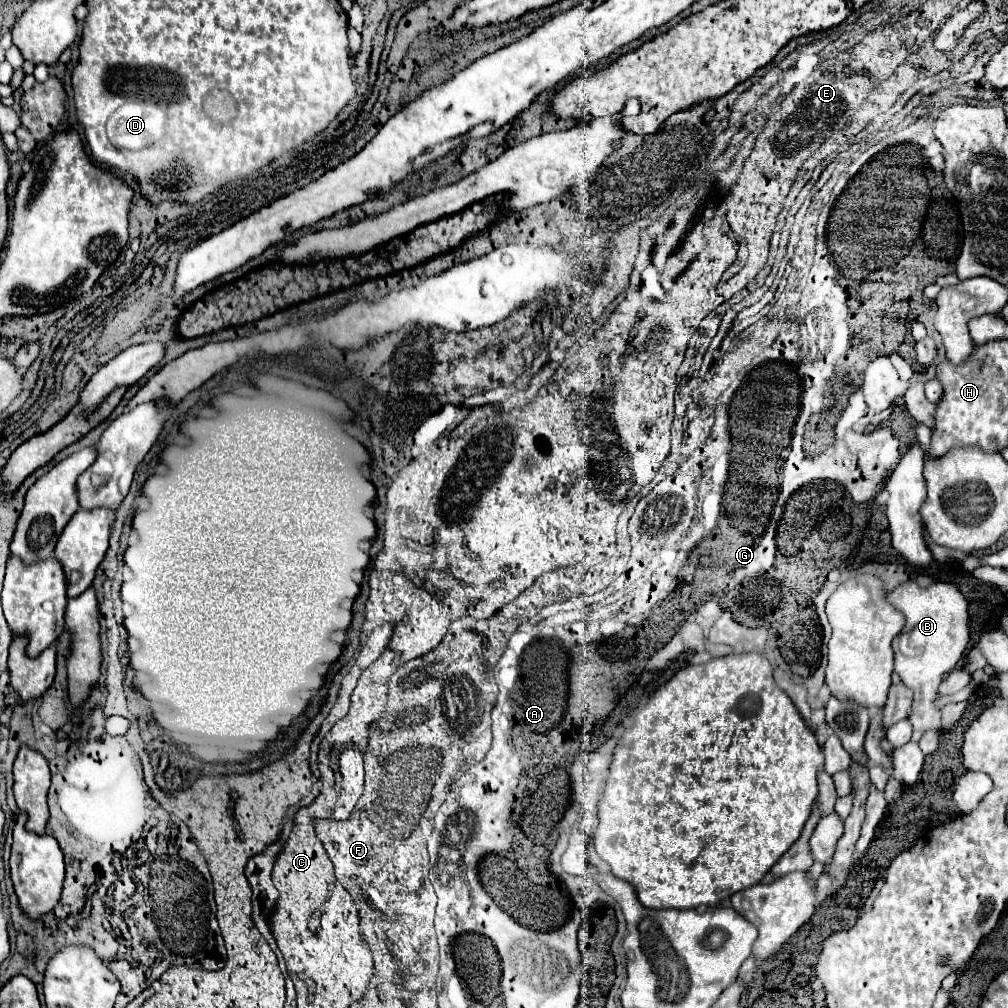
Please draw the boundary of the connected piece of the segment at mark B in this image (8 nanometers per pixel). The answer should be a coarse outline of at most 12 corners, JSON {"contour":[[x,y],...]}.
{"contour":[[951,582],[899,584],[893,640],[913,742],[939,728],[937,688],[969,642]]}

